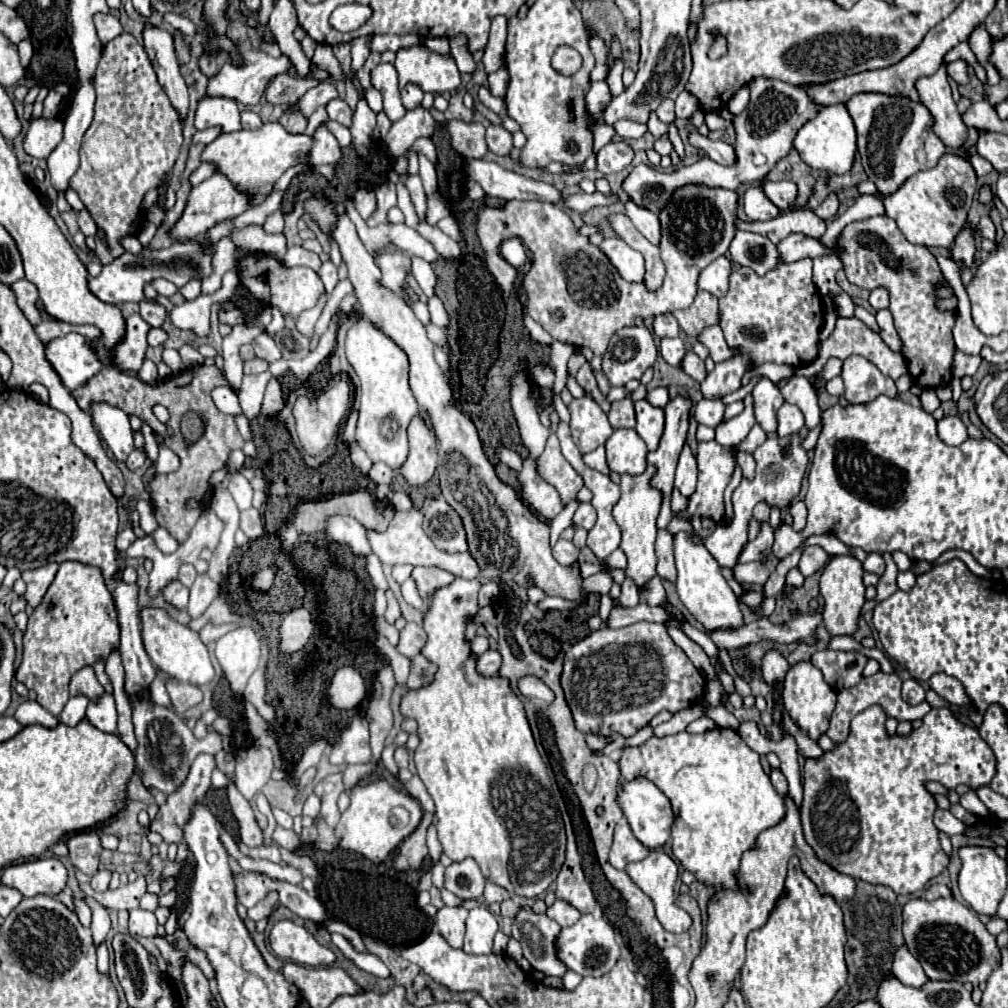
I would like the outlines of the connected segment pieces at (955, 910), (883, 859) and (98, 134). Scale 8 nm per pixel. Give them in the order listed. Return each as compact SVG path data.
M912 898L904 906L904 940L906 948L918 962L930 980L956 980L956 982L972 982L974 986L988 980L988 976L998 968L1002 958L1000 948L996 944L996 936L992 936L986 926L980 922L978 914L958 900L938 898L934 902Z
M872 706L852 720L852 730L846 742L836 744L836 750L826 752L818 760L806 760L804 802L800 810L802 830L818 860L834 870L856 880L890 886L896 894L914 894L948 866L948 856L940 848L938 830L932 822L936 802L924 788L924 782L936 780L946 788L956 788L958 784L970 788L988 786L996 774L996 758L990 746L980 738L980 732L974 726L956 720L948 708L930 710L924 716L922 726L908 738L888 738L884 722L884 710Z
M146 54L100 58L94 74L94 88L94 122L84 134L80 168L72 176L70 188L80 194L98 228L104 230L110 254L118 258L118 254L126 252L120 240L140 232L140 218L144 216L140 204L146 192L160 188L164 184L164 174L174 168L182 146L182 122L158 84Z

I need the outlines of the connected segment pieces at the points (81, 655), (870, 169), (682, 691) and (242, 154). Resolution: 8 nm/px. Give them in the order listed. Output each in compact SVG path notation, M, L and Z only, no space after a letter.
M62 562L52 584L42 598L40 606L34 608L28 618L28 630L24 634L22 664L16 672L16 680L36 692L36 702L42 704L48 712L60 714L68 702L68 682L84 666L94 666L96 662L106 662L108 656L118 650L118 620L112 596L104 584L104 578L98 568L82 566L80 562Z
M856 94L846 102L846 108L856 124L858 132L858 152L862 156L862 166L886 198L894 194L902 182L914 176L920 170L934 168L940 156L946 152L942 140L932 132L932 116L920 102L912 102L902 96L886 94Z
M638 622L618 630L604 626L592 632L572 646L572 650L566 654L562 672L562 688L566 694L566 702L574 714L576 728L582 732L596 732L604 736L618 732L630 738L658 712L668 710L674 714L686 706L692 706L700 698L700 694L704 694L704 686L704 676L686 656L686 652L672 642L666 626L654 622Z
M266 122L258 130L222 134L218 140L206 146L202 160L214 160L218 164L218 172L226 174L240 190L252 192L256 196L254 204L260 204L288 168L296 164L310 164L312 144L314 138L308 134L290 134L280 122Z

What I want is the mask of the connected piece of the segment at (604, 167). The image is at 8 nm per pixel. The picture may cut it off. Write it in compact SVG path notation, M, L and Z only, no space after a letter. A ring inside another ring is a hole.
M612 140L610 144L606 144L600 152L598 152L598 170L602 174L614 174L624 170L626 166L630 166L632 162L632 148L622 142L622 140Z

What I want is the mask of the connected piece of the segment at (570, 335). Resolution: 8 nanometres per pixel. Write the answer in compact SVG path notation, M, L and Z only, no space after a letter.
M682 186L674 190L666 208L660 210L662 226L662 258L666 264L666 278L660 290L648 292L644 284L626 282L610 264L610 260L592 246L586 236L580 236L564 210L548 202L520 202L510 200L504 208L480 208L478 210L478 238L486 252L488 270L494 274L502 290L512 292L516 288L518 270L500 258L498 246L504 238L520 238L532 252L534 264L524 274L524 286L528 294L530 316L560 342L572 346L588 346L596 356L606 352L608 340L620 328L642 324L648 316L660 316L666 312L688 308L698 292L698 274L728 252L736 226L738 192L708 188L708 186Z

